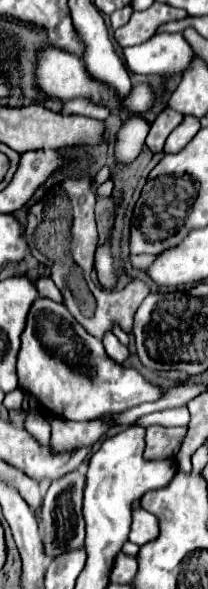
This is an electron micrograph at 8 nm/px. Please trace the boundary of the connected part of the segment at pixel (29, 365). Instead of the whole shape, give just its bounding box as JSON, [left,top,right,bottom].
[18,297,160,421]

